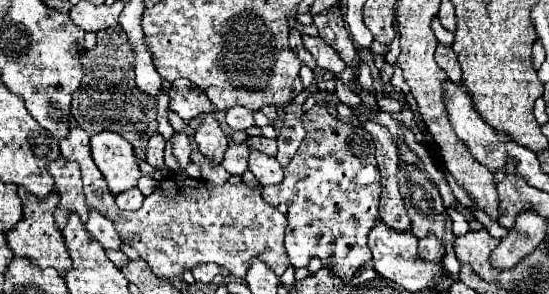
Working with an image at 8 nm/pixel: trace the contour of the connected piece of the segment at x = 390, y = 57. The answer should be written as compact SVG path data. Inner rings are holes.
M395 19L395 39L392 41L391 46L389 46L388 53L385 55L385 61L390 65L396 63L397 58L400 54L400 34L397 29L397 19Z

